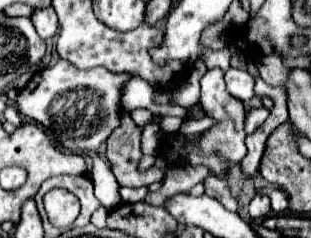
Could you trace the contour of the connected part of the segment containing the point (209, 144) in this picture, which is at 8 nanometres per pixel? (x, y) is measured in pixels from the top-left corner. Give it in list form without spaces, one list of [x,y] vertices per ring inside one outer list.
[[[213,68],[207,70],[207,74],[201,78],[201,98],[199,98],[199,106],[201,110],[205,110],[205,116],[213,118],[215,124],[201,132],[197,138],[201,138],[201,150],[197,150],[197,154],[187,154],[187,162],[191,166],[205,166],[211,170],[211,176],[203,180],[205,184],[205,194],[219,198],[219,202],[227,208],[227,210],[237,210],[237,200],[231,196],[229,192],[229,184],[227,184],[227,174],[231,170],[231,166],[239,164],[245,156],[245,132],[243,132],[243,104],[233,98],[227,88],[225,88],[225,80],[223,80],[223,70],[221,68]]]

